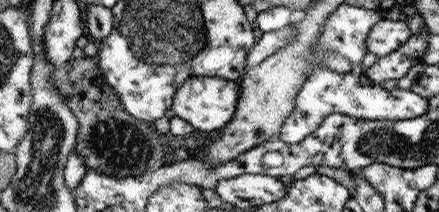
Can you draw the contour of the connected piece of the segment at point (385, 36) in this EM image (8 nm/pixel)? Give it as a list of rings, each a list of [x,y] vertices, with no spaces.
[[[379,17],[367,36],[367,52],[381,57],[394,52],[411,35],[407,22],[387,20]]]

